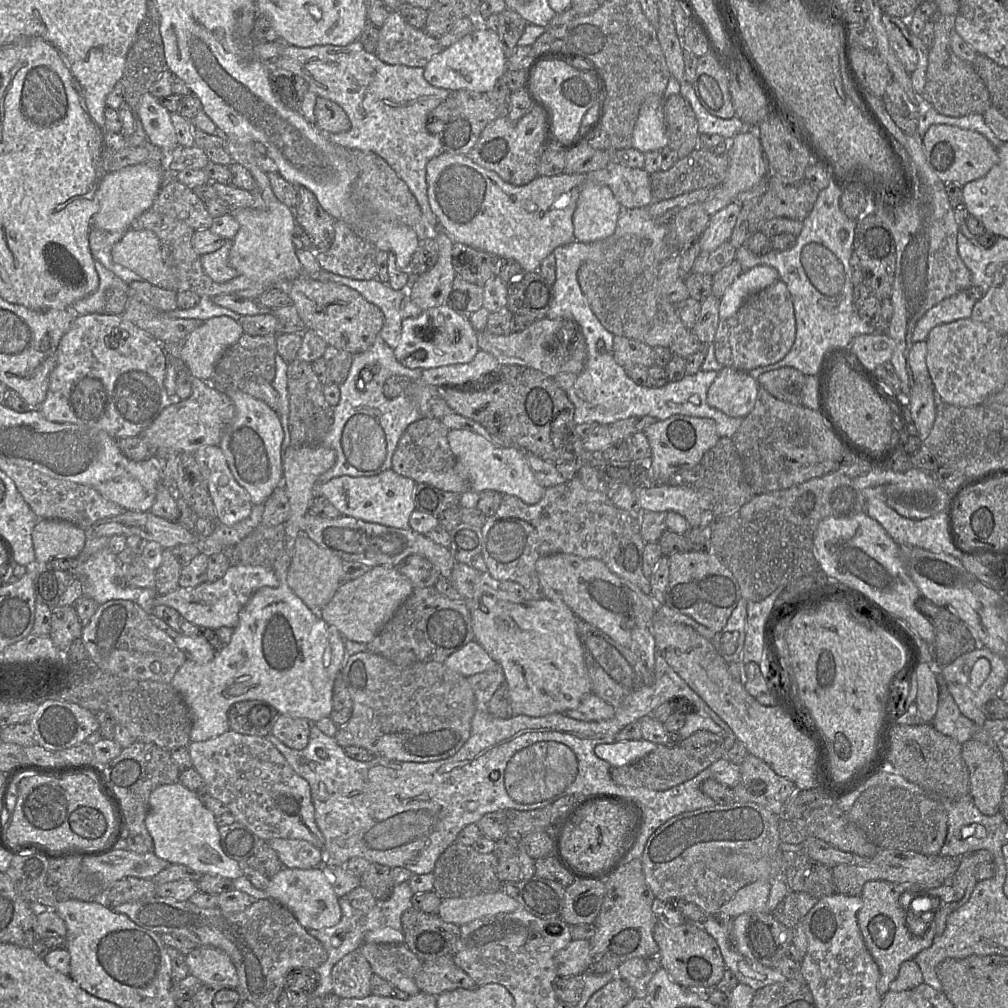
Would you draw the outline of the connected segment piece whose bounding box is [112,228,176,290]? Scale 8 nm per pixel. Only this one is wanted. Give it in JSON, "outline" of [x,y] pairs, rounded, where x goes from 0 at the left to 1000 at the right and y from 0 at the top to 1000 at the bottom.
{"outline":[[[126,227],[122,235],[111,246],[112,258],[131,268],[144,279],[159,286],[173,288],[175,276],[162,257],[162,250],[158,236],[150,228]]]}

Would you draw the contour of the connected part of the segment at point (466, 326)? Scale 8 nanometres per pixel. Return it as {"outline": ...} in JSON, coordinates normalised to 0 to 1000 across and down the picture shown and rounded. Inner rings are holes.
{"outline":[[[441,302],[421,308],[414,314],[401,316],[396,340],[390,348],[393,356],[400,363],[408,366],[423,367],[461,361],[467,359],[476,347],[473,330],[464,315],[453,312]]]}

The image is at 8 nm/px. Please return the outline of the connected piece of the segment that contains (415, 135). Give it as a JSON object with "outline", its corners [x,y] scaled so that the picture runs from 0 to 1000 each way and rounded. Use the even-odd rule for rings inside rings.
{"outline":[[[356,41],[343,46],[313,45],[301,48],[282,45],[276,67],[299,75],[305,80],[307,89],[315,96],[332,101],[343,111],[348,128],[344,131],[324,133],[327,140],[343,148],[372,152],[382,159],[413,196],[423,223],[427,228],[433,228],[436,219],[425,198],[423,165],[428,158],[438,153],[438,145],[436,138],[425,131],[423,123],[426,113],[444,97],[446,90],[426,83],[421,77],[421,67],[383,63],[372,54],[363,52]]]}

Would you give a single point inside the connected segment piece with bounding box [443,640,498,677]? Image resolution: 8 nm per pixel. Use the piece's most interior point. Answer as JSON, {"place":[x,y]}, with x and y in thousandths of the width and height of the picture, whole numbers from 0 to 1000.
{"place":[467,654]}

